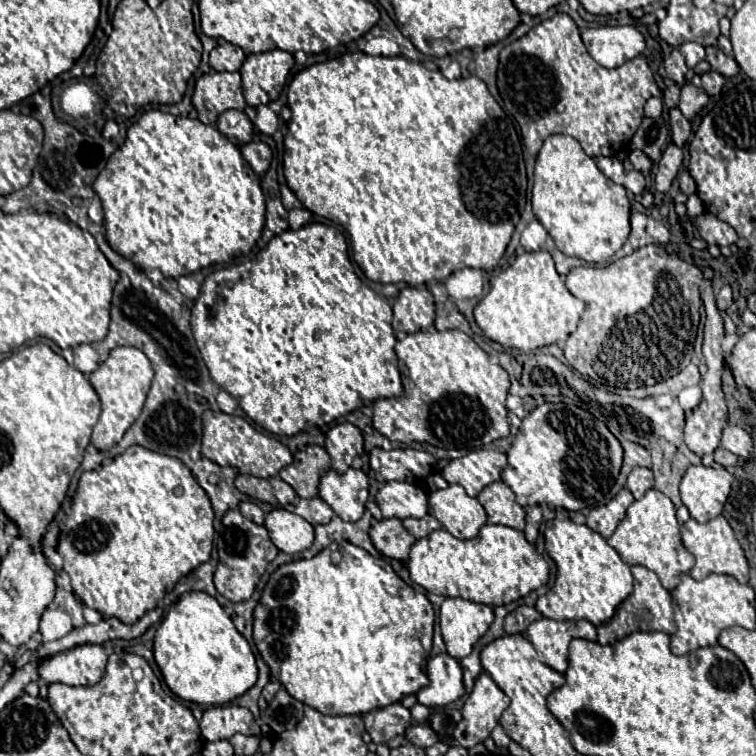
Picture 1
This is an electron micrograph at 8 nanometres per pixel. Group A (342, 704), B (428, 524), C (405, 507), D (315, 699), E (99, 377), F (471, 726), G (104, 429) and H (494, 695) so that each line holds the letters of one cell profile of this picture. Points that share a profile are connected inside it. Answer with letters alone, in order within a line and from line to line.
A D
B
C
E G
F H

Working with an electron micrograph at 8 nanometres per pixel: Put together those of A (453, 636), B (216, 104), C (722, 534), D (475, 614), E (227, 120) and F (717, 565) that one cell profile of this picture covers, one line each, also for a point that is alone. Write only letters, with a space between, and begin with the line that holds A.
A D
B
C F
E

